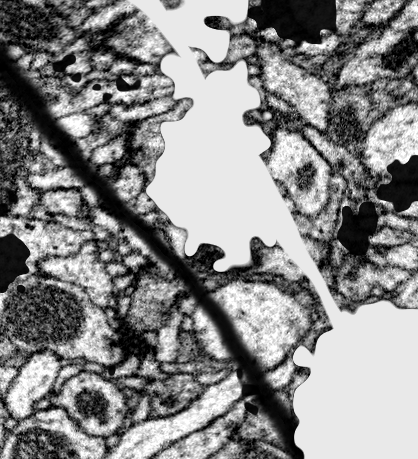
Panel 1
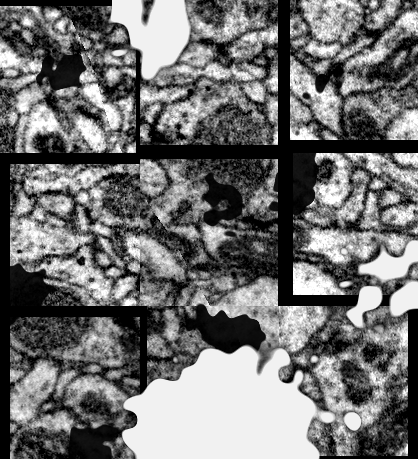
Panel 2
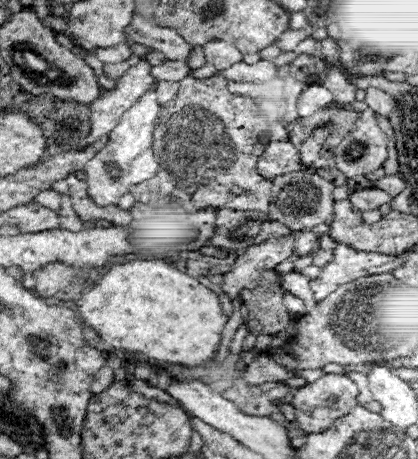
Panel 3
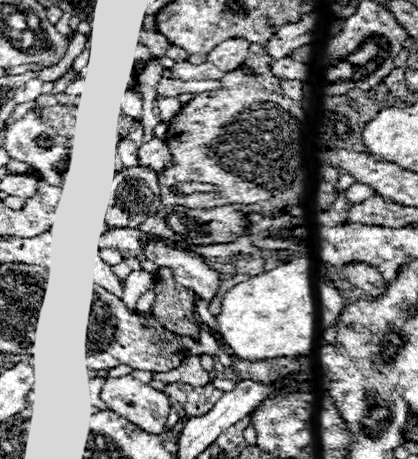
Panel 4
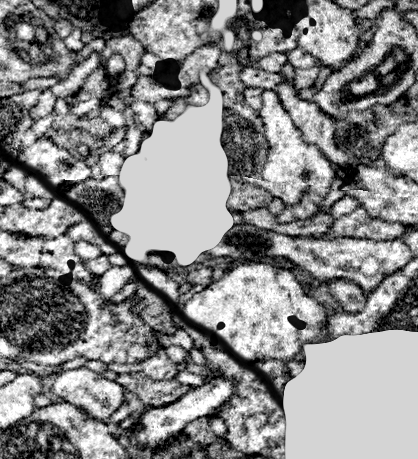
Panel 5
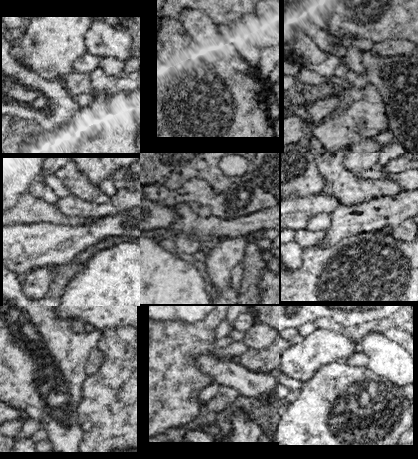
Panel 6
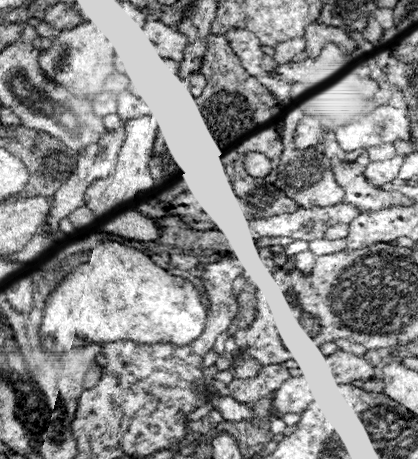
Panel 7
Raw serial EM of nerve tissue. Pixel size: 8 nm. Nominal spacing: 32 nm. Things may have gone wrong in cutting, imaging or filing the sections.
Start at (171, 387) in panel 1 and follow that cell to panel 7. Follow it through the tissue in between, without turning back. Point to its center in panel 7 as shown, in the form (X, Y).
(243, 391)

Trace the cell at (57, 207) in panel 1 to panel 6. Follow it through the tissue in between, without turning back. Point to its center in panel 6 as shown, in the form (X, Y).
(360, 160)

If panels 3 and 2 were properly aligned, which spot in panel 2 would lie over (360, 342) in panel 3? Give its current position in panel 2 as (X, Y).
(62, 342)

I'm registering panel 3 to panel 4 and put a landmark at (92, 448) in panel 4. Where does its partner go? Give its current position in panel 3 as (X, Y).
(369, 444)

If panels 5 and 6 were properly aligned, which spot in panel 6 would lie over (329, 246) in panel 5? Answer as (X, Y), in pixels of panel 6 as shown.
(57, 230)

